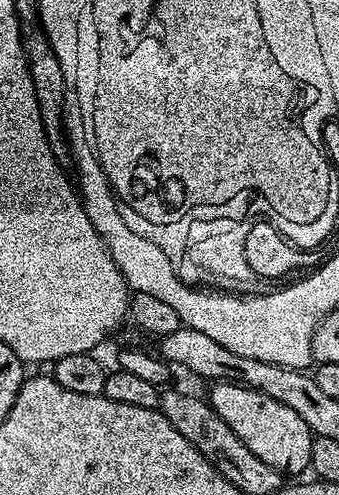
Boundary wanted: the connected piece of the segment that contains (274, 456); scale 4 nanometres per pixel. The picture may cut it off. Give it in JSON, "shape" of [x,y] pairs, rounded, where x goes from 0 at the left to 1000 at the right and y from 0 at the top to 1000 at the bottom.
{"shape":[[[631,774],[614,784],[611,812],[658,851],[670,851],[681,875],[693,875],[764,931],[788,931],[799,947],[826,952],[841,964],[876,964],[885,952],[914,949],[917,899],[929,881],[882,834],[847,826],[847,818],[811,810],[811,802],[788,802],[705,774]]]}

